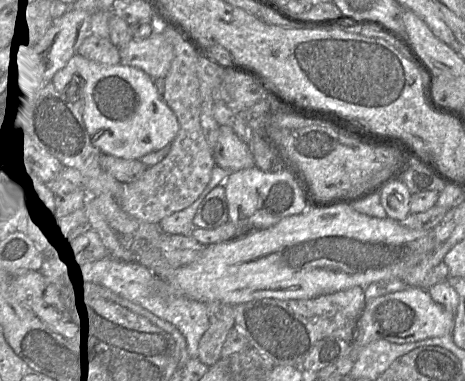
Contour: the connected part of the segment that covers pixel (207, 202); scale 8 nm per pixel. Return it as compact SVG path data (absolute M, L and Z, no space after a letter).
M222 181L206 194L194 216L195 227L212 229L229 221L225 187L226 184Z

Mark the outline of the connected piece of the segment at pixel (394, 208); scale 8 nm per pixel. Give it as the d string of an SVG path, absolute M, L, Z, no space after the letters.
M393 178L386 181L377 192L387 216L393 220L404 220L409 214L411 192L402 181Z

